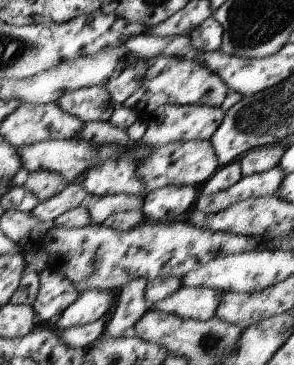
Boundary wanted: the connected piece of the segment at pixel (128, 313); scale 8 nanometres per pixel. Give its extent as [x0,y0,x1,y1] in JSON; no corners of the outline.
[102,278,149,337]

